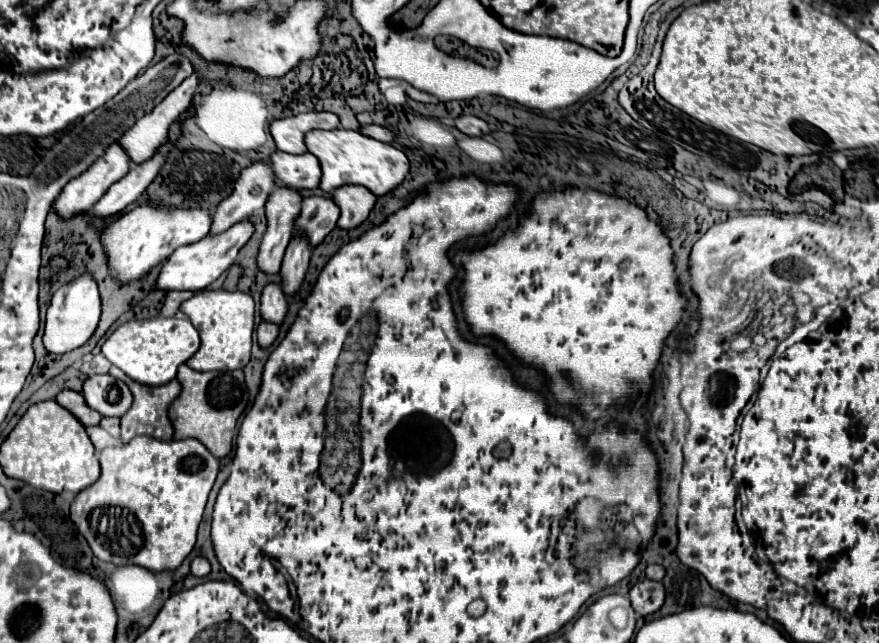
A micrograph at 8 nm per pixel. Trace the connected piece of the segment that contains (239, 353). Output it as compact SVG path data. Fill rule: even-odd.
M204 290L186 300L180 310L190 318L202 338L200 350L186 362L192 370L236 370L244 368L250 362L250 346L254 332L254 300L250 294Z

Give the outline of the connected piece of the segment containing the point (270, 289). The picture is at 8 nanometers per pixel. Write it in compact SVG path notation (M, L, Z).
M268 284L262 292L262 304L260 304L260 314L266 322L280 326L286 318L288 312L288 302L284 292L280 292L278 284Z

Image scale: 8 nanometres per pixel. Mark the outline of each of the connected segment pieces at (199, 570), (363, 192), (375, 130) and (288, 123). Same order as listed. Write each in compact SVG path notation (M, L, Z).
M196 556L192 560L192 574L194 576L206 576L208 572L210 572L210 562L206 558L202 558L202 556Z
M344 186L332 192L332 200L340 208L338 228L350 230L360 226L368 218L370 210L374 208L376 196L372 196L366 188L360 186Z
M372 124L372 126L362 126L362 128L360 128L360 134L370 136L370 138L380 140L380 142L386 142L386 144L394 142L394 134L392 134L388 128L382 128L382 126L376 126L376 124Z
M306 112L290 118L280 118L270 124L270 134L276 146L288 154L304 154L304 134L310 130L334 130L340 120L332 112Z

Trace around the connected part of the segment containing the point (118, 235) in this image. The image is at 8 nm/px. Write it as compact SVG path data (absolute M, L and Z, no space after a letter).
M152 206L134 208L132 212L114 220L102 236L104 250L110 258L108 266L112 276L120 278L120 282L144 278L154 266L164 262L180 244L192 244L196 240L202 240L208 234L210 222L212 212L200 212L200 208L196 210L194 208L166 210Z

